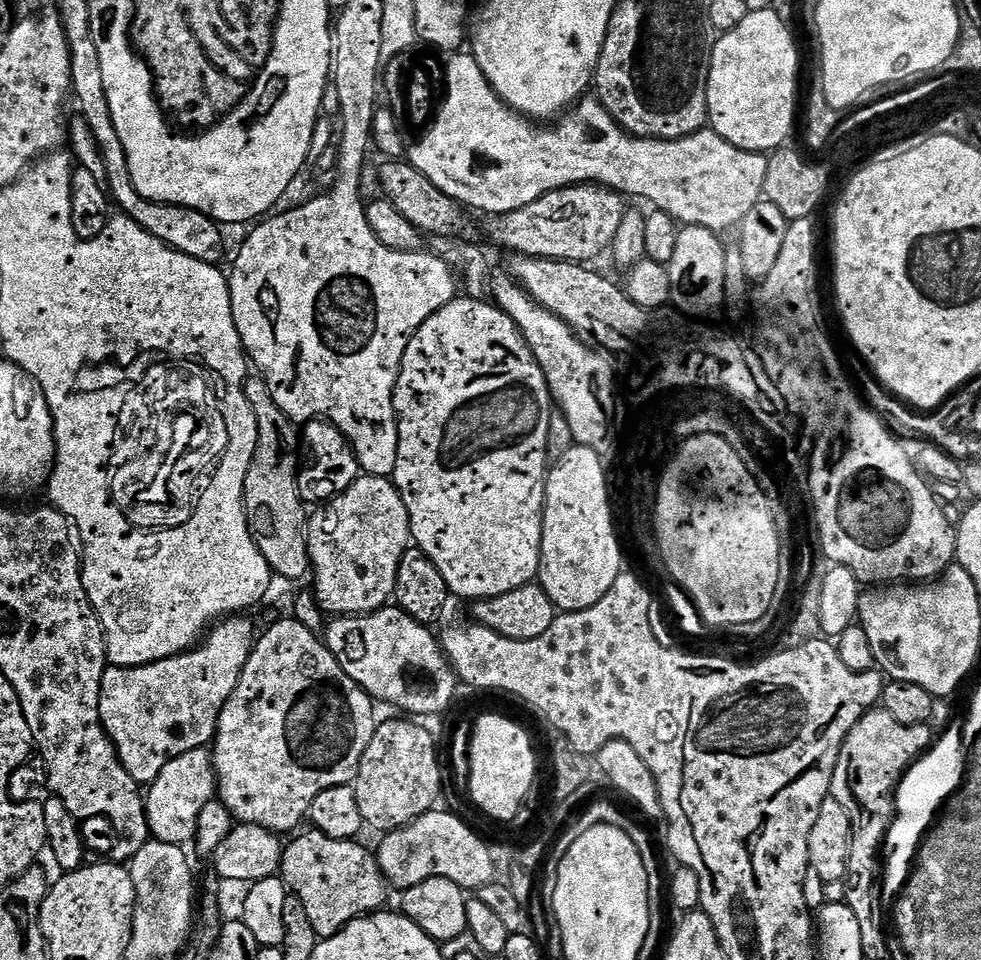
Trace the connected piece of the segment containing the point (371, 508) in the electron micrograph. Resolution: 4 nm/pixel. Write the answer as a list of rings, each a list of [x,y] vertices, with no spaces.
[[[362,474],[345,492],[331,497],[330,502],[325,504],[328,505],[321,512],[316,512],[313,516],[311,513],[306,524],[310,580],[316,583],[316,601],[325,614],[336,618],[367,616],[369,612],[377,612],[393,599],[399,563],[412,540],[406,502],[402,502],[400,492],[389,477]]]

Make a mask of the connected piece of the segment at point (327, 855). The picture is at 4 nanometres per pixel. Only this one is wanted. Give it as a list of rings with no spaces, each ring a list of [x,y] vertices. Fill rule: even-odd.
[[[315,830],[301,831],[287,841],[279,875],[289,893],[302,902],[320,940],[338,934],[350,922],[383,909],[390,885],[380,871],[377,857],[356,840],[339,840]]]

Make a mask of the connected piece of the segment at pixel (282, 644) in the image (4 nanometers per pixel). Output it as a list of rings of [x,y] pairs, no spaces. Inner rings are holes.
[[[294,618],[287,619],[280,620],[277,624],[270,625],[265,632],[263,629],[259,633],[256,643],[252,646],[250,658],[242,670],[242,678],[238,678],[238,686],[234,686],[234,694],[230,694],[226,706],[222,706],[222,714],[218,718],[218,726],[216,727],[214,751],[211,753],[216,774],[218,799],[226,806],[233,821],[253,824],[277,834],[295,833],[301,827],[299,824],[303,820],[305,823],[306,817],[311,813],[314,798],[318,798],[318,794],[322,794],[322,790],[330,790],[334,786],[342,786],[343,784],[352,784],[355,781],[356,771],[362,762],[362,754],[366,754],[366,746],[370,746],[370,738],[374,738],[378,723],[378,716],[372,713],[372,707],[374,707],[372,697],[367,696],[348,677],[346,670],[342,670],[342,666],[338,666],[334,654],[330,654],[327,643],[317,633],[306,630],[306,626],[302,626],[302,622],[298,622]]]

